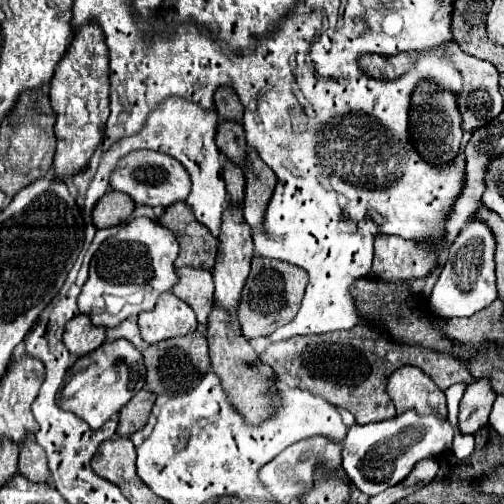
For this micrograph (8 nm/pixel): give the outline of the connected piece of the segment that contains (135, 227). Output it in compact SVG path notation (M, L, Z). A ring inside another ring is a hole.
M145 217L133 219L131 223L123 225L113 237L105 239L93 255L89 279L79 295L79 311L89 317L97 311L105 311L105 301L101 299L101 295L107 293L125 297L125 293L135 293L143 287L151 287L155 289L155 297L159 297L161 293L171 291L173 285L179 281L173 265L177 255L179 243L167 227L161 227L157 221Z

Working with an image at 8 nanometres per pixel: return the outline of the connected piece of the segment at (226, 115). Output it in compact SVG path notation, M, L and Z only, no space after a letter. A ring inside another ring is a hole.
M229 87L217 91L217 95L215 95L215 109L217 109L221 121L241 121L243 113L245 113L239 97Z

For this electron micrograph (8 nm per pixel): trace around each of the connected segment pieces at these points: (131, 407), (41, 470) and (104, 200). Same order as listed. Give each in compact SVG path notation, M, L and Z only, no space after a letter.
M141 389L119 413L119 427L117 427L117 435L119 437L129 437L131 433L139 431L145 427L147 417L151 413L151 407L155 403L157 395L153 395L151 391Z
M33 437L25 439L25 443L21 443L19 473L33 483L45 483L51 475L49 467L47 467L45 451L39 447L39 443Z
M119 191L105 193L93 209L93 223L99 229L119 225L133 213L133 209L135 209L135 201L129 195L123 195Z

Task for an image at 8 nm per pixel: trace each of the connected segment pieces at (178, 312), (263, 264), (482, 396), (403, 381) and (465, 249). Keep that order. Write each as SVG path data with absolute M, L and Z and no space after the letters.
M173 293L161 295L153 311L145 311L139 315L141 337L149 345L159 343L163 339L193 333L195 327L197 327L197 319L193 309L185 301L177 299Z
M253 257L249 283L245 285L241 307L237 311L243 335L247 339L261 337L261 335L267 337L277 327L289 323L301 307L305 285L307 285L307 273L301 267L285 263L285 261L277 261L277 259Z
M481 377L467 385L465 395L459 405L459 429L463 433L475 433L489 423L491 405L497 393L493 391L489 379Z
M405 365L387 377L387 395L395 403L397 413L415 411L419 415L447 417L445 393L417 367Z
M469 219L461 229L455 243L449 247L445 267L431 291L429 305L435 315L443 319L451 317L471 317L473 313L487 307L497 299L495 289L495 235L485 221Z

